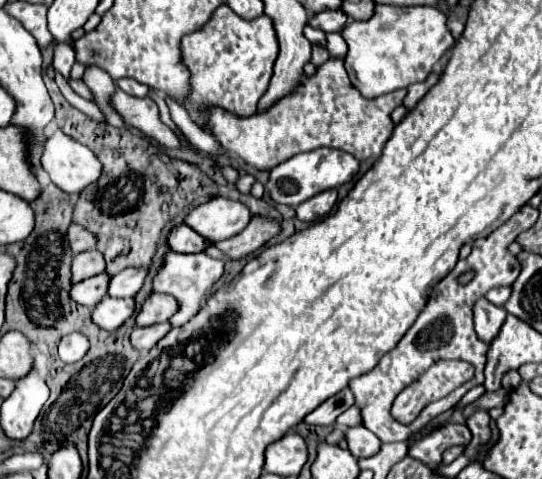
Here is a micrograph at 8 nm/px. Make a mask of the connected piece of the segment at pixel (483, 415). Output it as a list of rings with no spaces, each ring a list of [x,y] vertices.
[[[475,410],[469,418],[467,418],[467,426],[473,434],[473,440],[471,444],[465,448],[465,454],[471,458],[471,460],[477,460],[477,448],[479,444],[485,444],[489,438],[491,438],[491,430],[489,430],[489,422],[491,422],[491,416],[489,416],[489,410]]]

